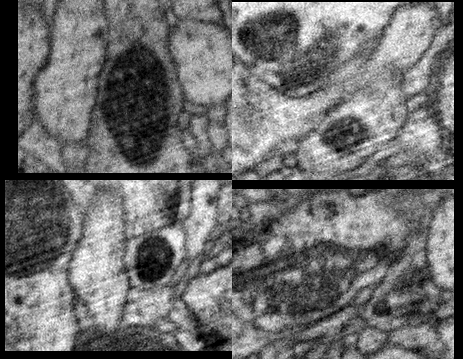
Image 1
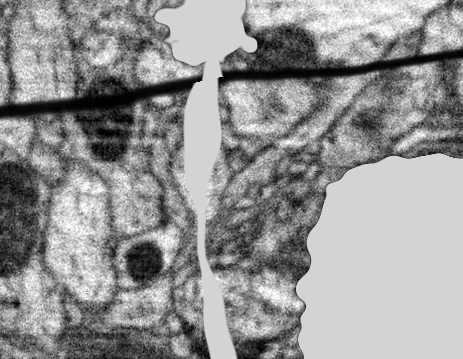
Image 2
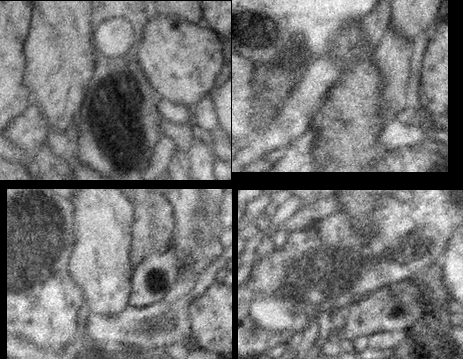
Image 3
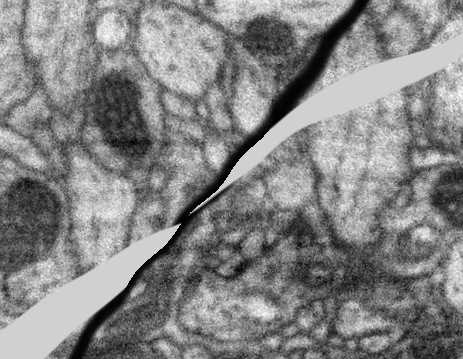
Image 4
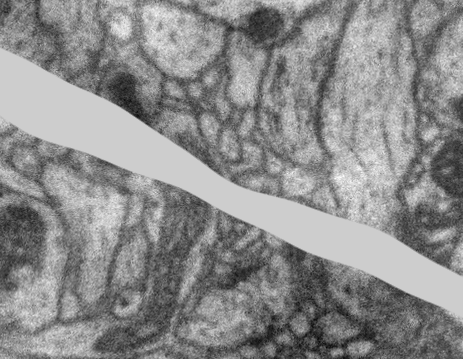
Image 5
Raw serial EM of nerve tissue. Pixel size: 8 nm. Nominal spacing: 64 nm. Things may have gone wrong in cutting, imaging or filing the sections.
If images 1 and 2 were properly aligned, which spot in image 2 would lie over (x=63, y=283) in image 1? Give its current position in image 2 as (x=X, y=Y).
(x=45, y=284)

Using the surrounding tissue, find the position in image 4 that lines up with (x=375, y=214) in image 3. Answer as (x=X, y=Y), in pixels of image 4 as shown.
(x=366, y=211)

